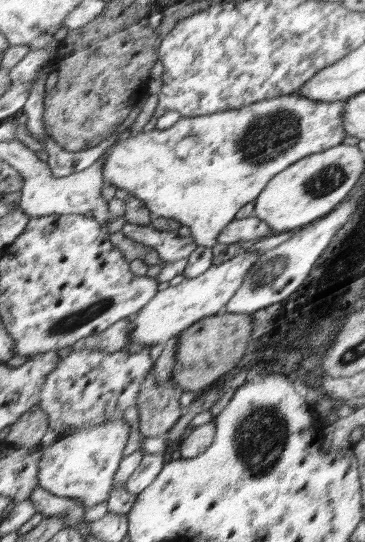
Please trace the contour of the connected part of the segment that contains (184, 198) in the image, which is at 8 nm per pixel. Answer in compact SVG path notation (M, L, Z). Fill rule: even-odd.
M290 94L261 101L240 109L198 117L182 117L166 130L154 128L122 142L113 142L104 150L103 181L126 189L140 199L150 213L150 220L173 218L188 226L196 246L214 248L219 234L235 220L244 205L252 204L266 184L296 161L330 149L349 140L343 127L346 103L321 102Z

